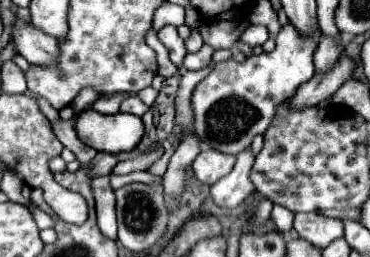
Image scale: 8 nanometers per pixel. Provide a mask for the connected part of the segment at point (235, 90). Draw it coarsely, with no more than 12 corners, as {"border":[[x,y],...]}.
{"border":[[288,22],[270,54],[196,86],[202,142],[238,154],[314,76],[322,34]]}

